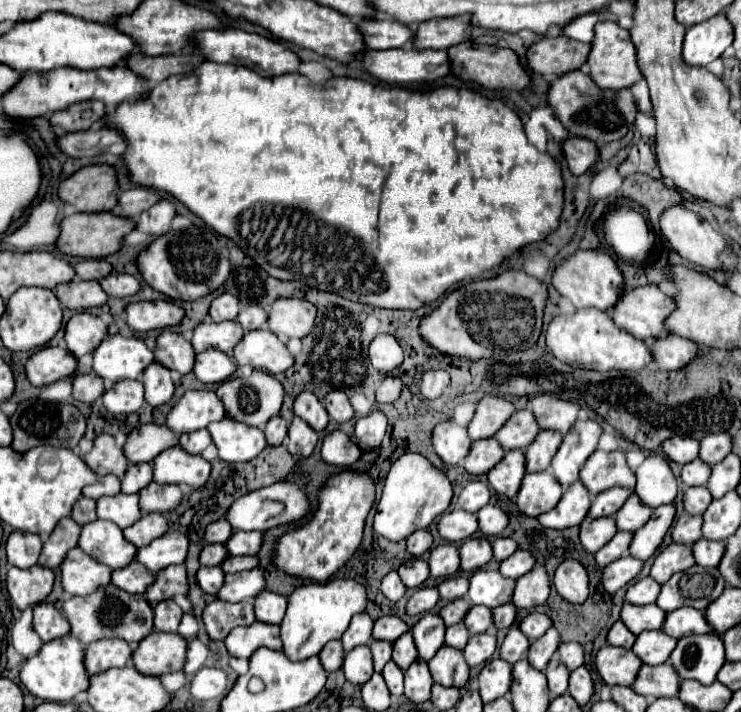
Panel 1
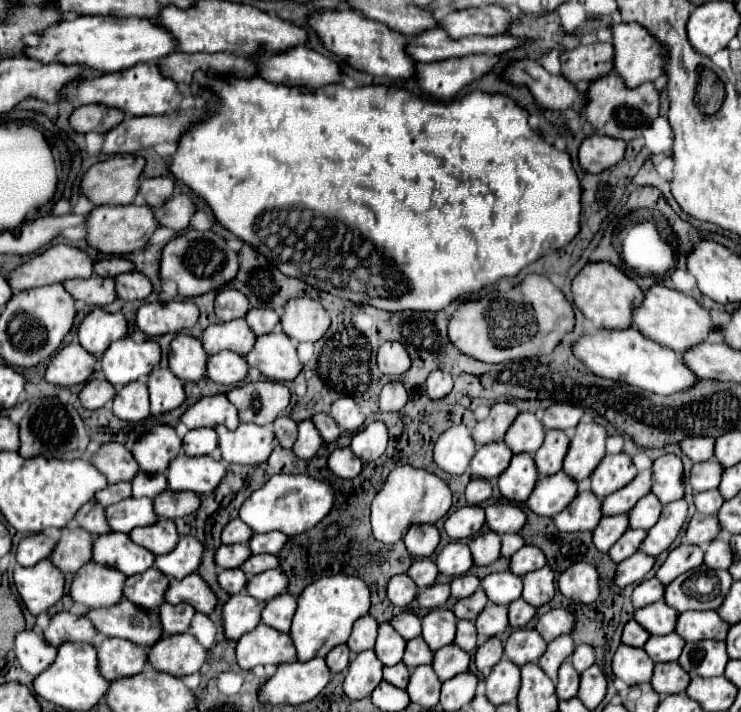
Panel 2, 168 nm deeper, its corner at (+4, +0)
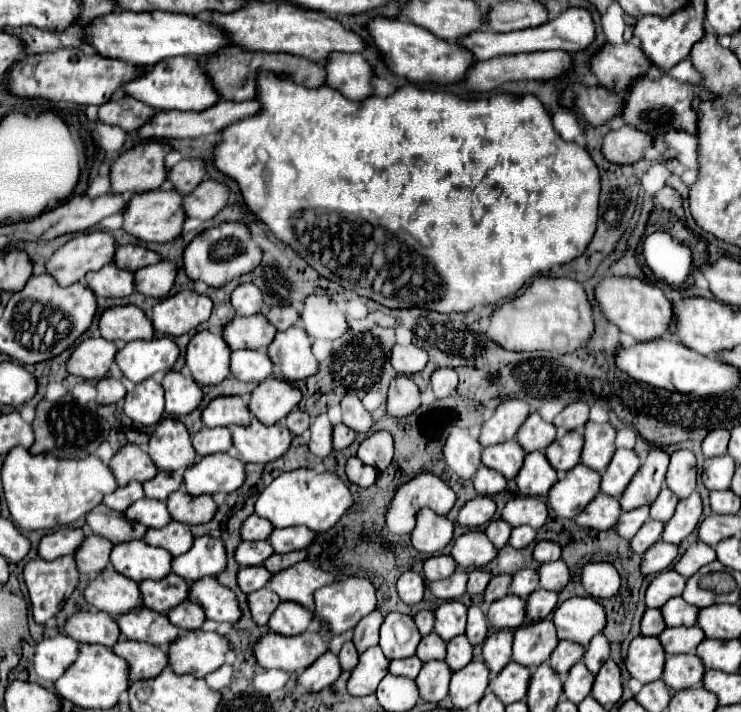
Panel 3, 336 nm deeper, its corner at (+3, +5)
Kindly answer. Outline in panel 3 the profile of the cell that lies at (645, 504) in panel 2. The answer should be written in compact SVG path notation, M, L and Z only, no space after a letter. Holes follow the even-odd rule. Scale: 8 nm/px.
M663 486L663 490L659 492L657 500L651 504L651 518L667 522L675 514L677 502L679 502L679 498L667 486Z

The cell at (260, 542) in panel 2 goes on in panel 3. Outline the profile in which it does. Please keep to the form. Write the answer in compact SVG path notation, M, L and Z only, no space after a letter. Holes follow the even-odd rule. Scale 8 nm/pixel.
M291 526L291 528L273 530L269 542L273 544L277 554L287 554L293 550L307 548L315 538L317 538L317 532L307 530L307 526Z

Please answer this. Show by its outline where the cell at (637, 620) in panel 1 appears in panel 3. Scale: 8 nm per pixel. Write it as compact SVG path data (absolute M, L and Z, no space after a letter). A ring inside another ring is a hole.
M671 598L663 608L663 618L667 626L695 626L697 624L697 616L699 616L699 608L683 602L683 598Z

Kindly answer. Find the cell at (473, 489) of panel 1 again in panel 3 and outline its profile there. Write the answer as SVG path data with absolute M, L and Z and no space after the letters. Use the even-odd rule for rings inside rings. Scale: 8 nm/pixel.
M481 466L477 470L477 474L473 476L473 484L475 490L483 496L493 496L497 492L501 492L507 486L507 480L503 478L503 474L499 474L497 470L491 470L487 466Z

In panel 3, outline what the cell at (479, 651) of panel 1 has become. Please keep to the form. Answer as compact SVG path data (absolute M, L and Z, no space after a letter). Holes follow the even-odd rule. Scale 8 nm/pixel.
M501 630L487 636L483 644L483 662L489 666L491 678L511 662L511 642L513 642L511 630Z

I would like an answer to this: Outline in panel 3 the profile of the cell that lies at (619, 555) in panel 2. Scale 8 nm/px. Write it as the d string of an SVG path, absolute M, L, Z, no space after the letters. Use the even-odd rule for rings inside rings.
M647 520L647 522L641 526L641 530L635 534L635 538L631 540L633 552L643 554L647 548L651 548L655 542L659 542L659 540L661 540L661 534L663 534L663 528L665 528L663 522Z

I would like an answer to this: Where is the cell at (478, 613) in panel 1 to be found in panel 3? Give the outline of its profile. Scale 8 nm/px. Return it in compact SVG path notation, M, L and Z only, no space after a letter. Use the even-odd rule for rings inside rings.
M507 594L501 600L495 600L489 610L487 610L487 618L489 624L503 630L515 630L519 628L525 618L527 618L527 610L525 610L525 600L515 596L515 594Z

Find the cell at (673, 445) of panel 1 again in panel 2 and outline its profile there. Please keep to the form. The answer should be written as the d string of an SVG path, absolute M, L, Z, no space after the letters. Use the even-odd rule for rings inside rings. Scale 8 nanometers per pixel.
M690 437L680 443L680 449L684 455L688 455L694 463L712 459L714 453L714 439L710 437Z

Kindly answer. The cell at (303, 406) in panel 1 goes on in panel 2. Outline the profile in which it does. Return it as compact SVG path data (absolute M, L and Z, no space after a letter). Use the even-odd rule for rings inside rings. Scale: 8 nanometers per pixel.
M314 413L312 415L312 423L316 423L316 427L318 427L318 431L320 431L324 441L330 443L330 441L338 439L340 429L338 429L338 425L334 423L334 419L328 413Z

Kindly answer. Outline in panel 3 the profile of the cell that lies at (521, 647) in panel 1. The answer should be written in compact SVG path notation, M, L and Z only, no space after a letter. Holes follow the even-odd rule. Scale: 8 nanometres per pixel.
M551 618L525 624L515 630L513 660L527 668L535 668L549 660L557 644L559 644L559 638Z

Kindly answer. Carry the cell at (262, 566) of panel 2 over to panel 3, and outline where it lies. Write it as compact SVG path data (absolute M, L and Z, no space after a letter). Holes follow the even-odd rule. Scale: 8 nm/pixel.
M297 550L297 552L289 552L289 554L273 554L263 566L269 572L277 574L279 570L285 570L285 568L297 564L297 562L303 562L305 558L307 558L307 550Z

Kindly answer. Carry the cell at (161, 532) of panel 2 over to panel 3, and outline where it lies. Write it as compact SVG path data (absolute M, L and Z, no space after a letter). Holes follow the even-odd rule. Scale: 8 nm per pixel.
M175 520L169 526L159 528L159 530L149 528L147 534L145 534L147 544L157 546L157 548L165 548L173 556L181 556L187 550L191 550L193 538L195 536L191 534L191 528L187 524L181 524L181 522L175 522Z

